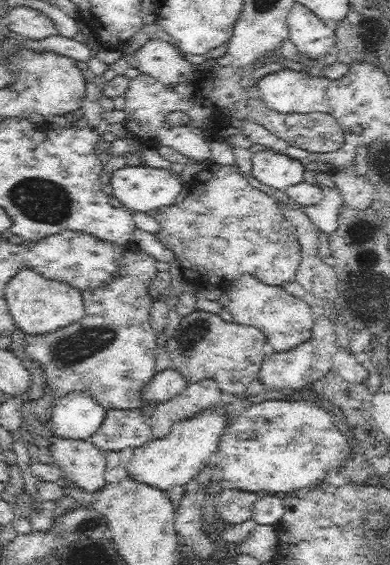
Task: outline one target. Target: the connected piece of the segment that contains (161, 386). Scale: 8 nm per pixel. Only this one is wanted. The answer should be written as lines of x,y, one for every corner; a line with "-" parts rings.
172,367
157,372
142,389
142,403
153,405
177,397
187,386
188,381

